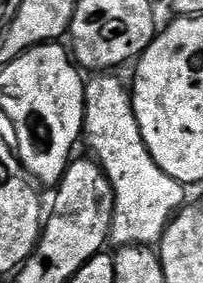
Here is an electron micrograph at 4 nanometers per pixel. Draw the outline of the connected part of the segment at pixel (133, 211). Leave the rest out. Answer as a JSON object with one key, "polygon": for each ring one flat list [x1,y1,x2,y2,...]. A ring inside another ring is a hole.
{"polygon":[[98,73,86,79,86,96,84,97,84,143,90,146,89,154,102,166,102,171,114,190,114,216,110,222,109,242,115,248,128,245,148,247,162,242,162,234,166,231,171,219,182,210,187,202,187,188,177,183,148,153,148,145,144,145,144,137,140,133,140,125,136,121,134,100,129,86,126,87,114,73]]}

